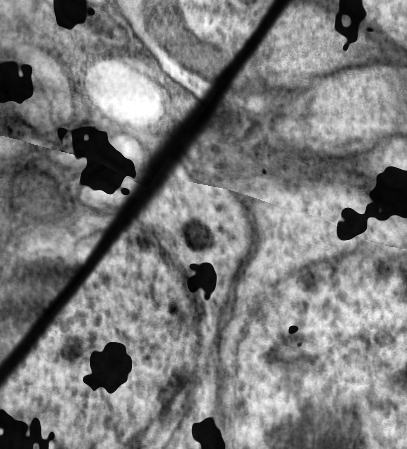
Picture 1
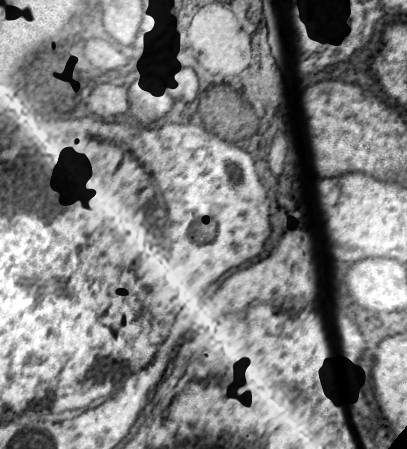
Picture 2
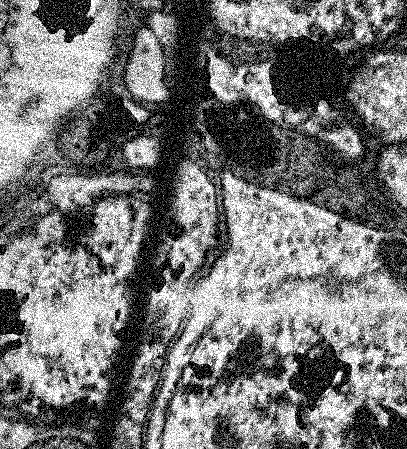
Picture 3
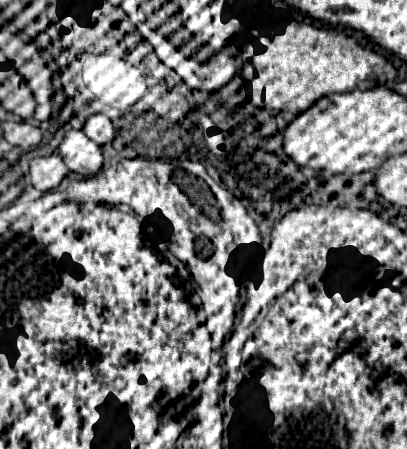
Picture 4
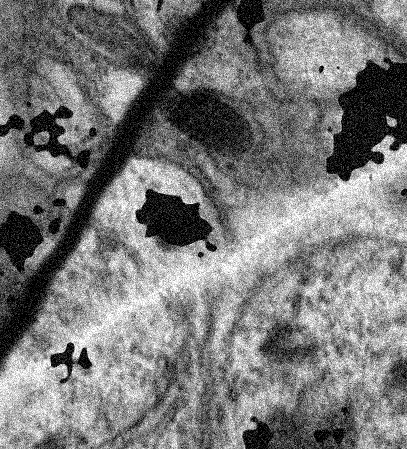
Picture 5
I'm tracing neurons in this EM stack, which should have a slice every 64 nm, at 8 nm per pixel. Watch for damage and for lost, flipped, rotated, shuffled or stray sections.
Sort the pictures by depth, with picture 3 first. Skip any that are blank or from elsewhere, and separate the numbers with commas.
3, 5, 1, 2, 4

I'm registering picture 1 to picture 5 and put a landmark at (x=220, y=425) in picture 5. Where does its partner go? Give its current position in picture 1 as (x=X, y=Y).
(x=227, y=433)

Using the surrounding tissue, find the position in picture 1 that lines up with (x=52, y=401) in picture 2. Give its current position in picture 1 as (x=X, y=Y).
(x=139, y=448)

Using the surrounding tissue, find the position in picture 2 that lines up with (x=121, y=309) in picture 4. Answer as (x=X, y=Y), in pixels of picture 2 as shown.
(x=108, y=265)

